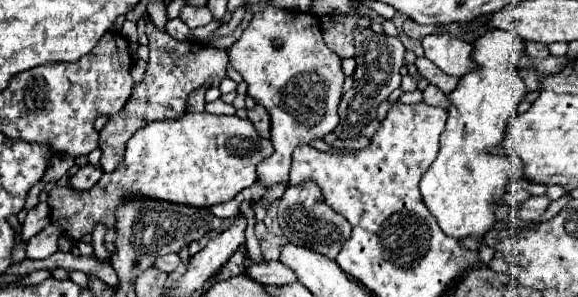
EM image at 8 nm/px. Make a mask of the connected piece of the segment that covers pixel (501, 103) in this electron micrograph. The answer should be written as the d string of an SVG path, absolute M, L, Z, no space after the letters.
M493 29L475 41L473 59L479 69L463 75L459 87L449 93L451 107L447 109L449 119L445 131L441 133L439 155L421 177L423 201L443 233L455 239L479 239L479 259L485 265L495 253L483 243L487 231L497 223L495 207L507 195L507 185L521 179L519 159L487 151L489 147L501 145L507 125L525 95L525 85L513 69L515 55L521 49L525 49L521 37L505 29Z

